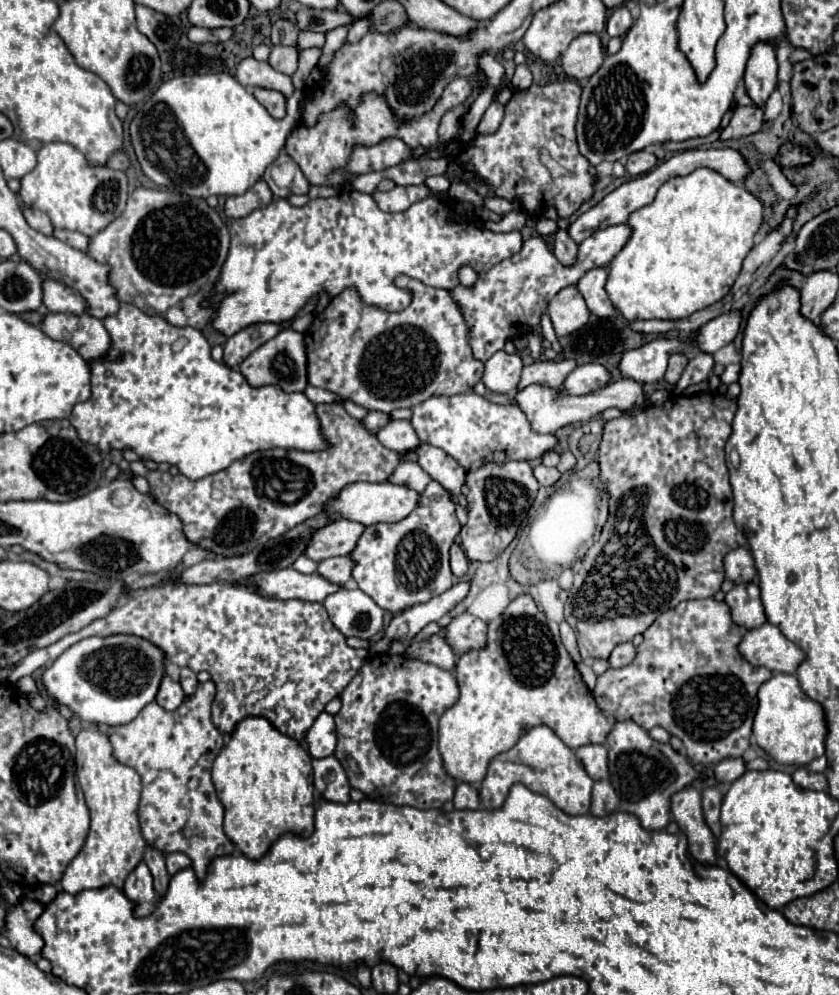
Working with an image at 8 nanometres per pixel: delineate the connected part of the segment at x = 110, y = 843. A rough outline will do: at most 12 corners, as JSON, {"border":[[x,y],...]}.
{"border":[[106,733],[76,737],[90,833],[68,865],[68,893],[122,889],[146,847],[140,775]]}

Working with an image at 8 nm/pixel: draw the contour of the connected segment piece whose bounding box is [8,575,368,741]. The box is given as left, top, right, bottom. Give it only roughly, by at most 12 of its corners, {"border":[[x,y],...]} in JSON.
{"border":[[170,575],[18,663],[148,639],[298,741],[368,659],[322,603]]}

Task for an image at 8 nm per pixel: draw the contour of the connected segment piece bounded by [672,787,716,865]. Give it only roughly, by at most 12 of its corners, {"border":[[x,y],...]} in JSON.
{"border":[[700,793],[672,797],[672,815],[688,837],[690,855],[716,865],[714,835]]}

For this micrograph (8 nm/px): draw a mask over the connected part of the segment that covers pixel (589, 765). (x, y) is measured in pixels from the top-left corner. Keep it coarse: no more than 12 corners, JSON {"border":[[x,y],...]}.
{"border":[[604,745],[576,749],[586,773],[594,781],[608,777]]}

